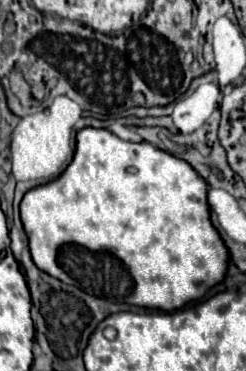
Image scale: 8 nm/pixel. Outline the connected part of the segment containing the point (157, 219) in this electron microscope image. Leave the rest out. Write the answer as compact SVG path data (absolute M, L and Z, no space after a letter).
M84 128L76 136L72 164L54 182L26 192L20 216L32 260L50 276L108 302L168 312L202 298L226 276L228 248L212 226L206 194L208 184L186 160L178 160L148 142L134 144L102 128Z

